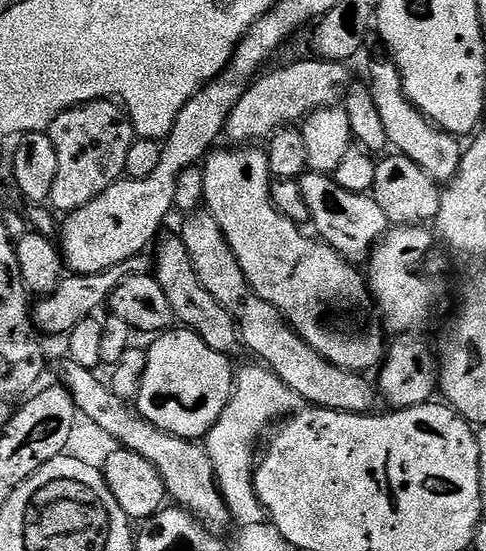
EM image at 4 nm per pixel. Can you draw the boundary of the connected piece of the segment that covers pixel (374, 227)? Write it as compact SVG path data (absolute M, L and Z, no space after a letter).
M305 173L299 179L302 188L302 200L306 200L306 208L311 225L316 225L315 233L323 241L332 246L345 260L360 264L372 253L373 246L388 233L390 223L386 212L378 208L371 193L359 194L350 192L338 184L330 174Z

